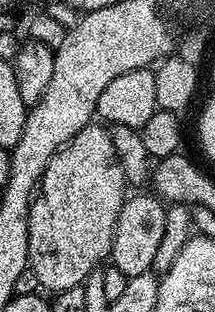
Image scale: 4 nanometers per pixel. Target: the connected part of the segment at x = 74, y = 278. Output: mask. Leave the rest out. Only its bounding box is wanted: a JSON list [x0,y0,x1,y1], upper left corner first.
[28,122,126,294]

